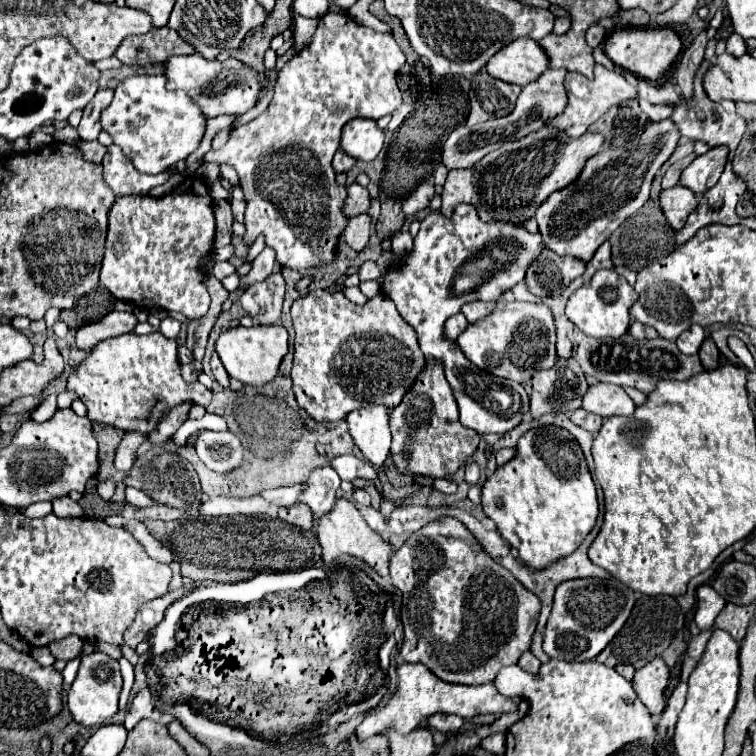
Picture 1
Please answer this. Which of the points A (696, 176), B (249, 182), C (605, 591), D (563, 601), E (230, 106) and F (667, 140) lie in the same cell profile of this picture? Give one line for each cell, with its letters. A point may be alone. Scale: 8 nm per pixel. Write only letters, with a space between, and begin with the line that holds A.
A
B
C D
E
F

